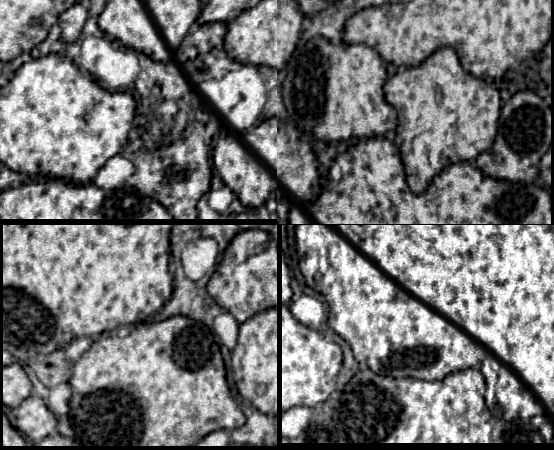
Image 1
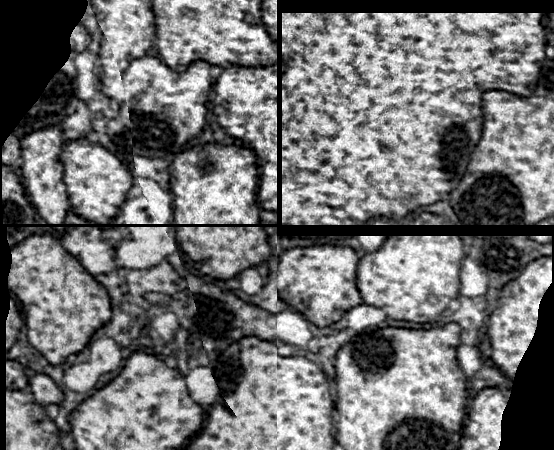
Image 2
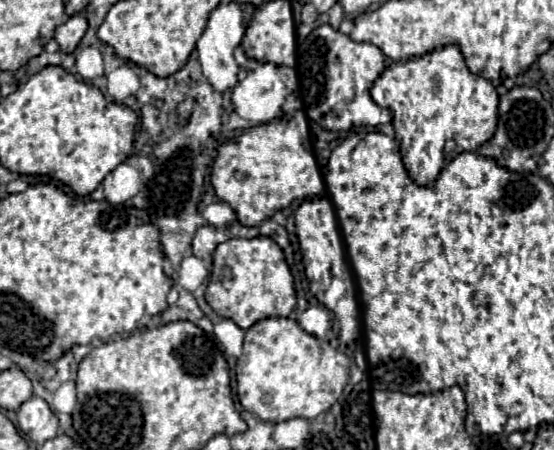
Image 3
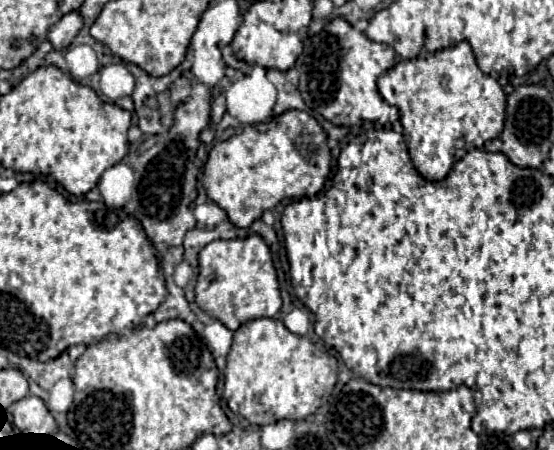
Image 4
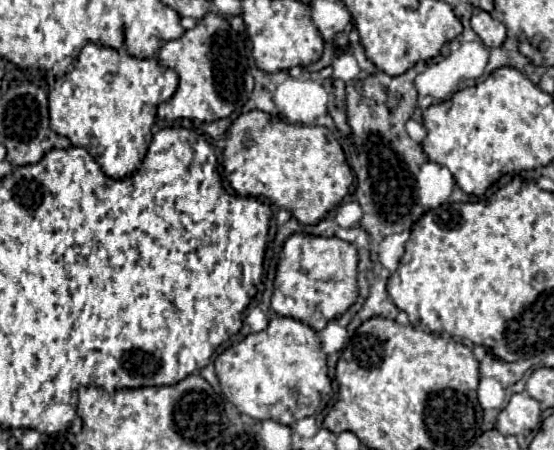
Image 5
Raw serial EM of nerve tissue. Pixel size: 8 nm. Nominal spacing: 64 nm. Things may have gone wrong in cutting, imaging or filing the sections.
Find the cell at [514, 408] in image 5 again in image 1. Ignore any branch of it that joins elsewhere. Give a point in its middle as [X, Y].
[37, 422]

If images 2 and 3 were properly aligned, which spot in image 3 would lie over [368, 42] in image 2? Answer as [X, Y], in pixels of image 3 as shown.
[470, 261]

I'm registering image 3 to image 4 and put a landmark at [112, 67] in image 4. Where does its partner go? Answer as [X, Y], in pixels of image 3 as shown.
[119, 66]

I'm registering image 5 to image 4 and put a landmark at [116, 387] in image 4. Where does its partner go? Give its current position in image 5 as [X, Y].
[437, 387]

